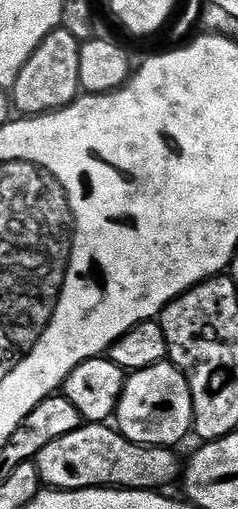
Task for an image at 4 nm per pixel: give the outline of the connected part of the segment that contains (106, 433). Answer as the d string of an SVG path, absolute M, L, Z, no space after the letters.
M83 423L76 431L69 435L60 435L60 439L52 439L44 451L40 451L34 458L34 465L43 486L51 490L60 489L148 489L162 491L179 480L180 461L173 448L165 445L137 445L132 443L117 428L106 423Z

